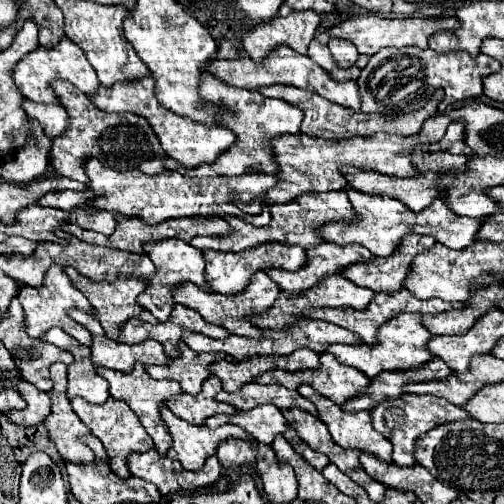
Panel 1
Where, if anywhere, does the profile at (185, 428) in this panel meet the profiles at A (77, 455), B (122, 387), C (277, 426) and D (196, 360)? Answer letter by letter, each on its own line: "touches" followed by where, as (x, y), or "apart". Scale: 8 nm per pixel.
A: apart
B: touches (167, 428)
C: touches (239, 426)
D: apart

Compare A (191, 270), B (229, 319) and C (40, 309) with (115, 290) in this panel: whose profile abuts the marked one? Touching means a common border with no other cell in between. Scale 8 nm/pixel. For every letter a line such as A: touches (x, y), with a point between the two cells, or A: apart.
A: touches (140, 294)
B: apart
C: touches (78, 290)

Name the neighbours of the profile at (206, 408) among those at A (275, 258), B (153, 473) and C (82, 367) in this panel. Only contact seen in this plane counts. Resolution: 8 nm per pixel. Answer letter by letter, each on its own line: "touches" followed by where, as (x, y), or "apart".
A: apart
B: apart
C: apart

